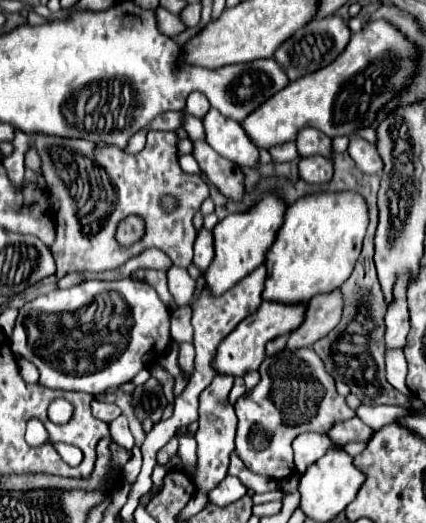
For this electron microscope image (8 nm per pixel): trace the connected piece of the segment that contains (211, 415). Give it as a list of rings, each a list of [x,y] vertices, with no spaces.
[[[217,375],[213,383],[201,393],[201,399],[199,399],[199,429],[195,433],[195,441],[197,441],[195,483],[197,483],[197,489],[203,493],[209,493],[227,475],[229,453],[233,451],[233,439],[235,439],[235,427],[237,427],[233,405],[227,399],[231,387],[233,387],[233,379],[229,375]]]

